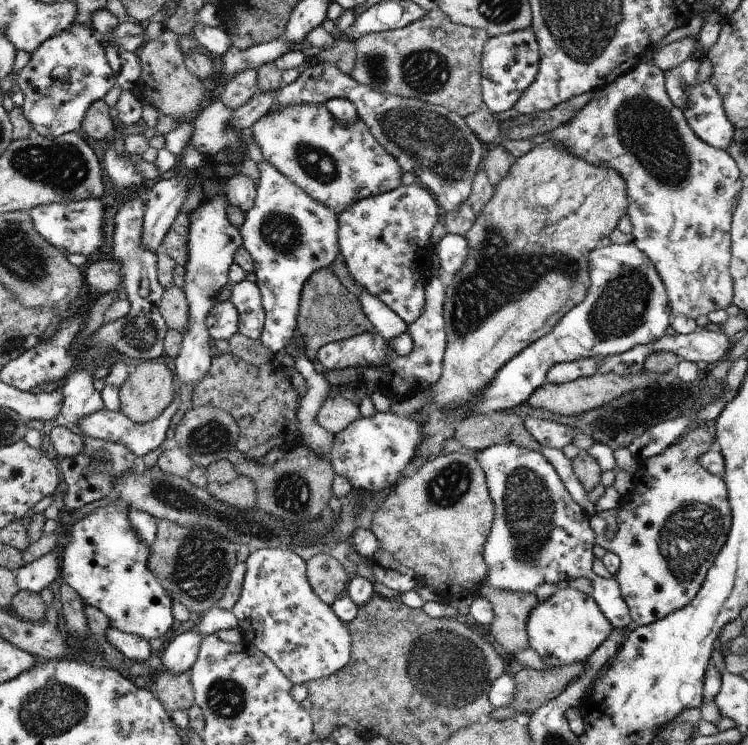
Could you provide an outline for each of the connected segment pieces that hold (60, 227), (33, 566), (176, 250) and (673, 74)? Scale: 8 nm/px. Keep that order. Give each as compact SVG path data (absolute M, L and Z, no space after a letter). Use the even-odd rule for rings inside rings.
M101 198L41 204L29 210L34 228L51 245L62 251L87 257L94 250L100 250L100 246L104 244L104 214L106 210Z
M52 549L37 560L22 566L15 573L19 590L40 593L44 588L55 588L59 584L59 550Z
M179 212L176 220L165 234L163 244L164 250L170 258L178 265L185 266L188 262L189 251L189 215Z
M699 58L685 60L677 67L665 72L665 87L674 106L682 109L687 105L684 86L697 85L698 71L700 68Z

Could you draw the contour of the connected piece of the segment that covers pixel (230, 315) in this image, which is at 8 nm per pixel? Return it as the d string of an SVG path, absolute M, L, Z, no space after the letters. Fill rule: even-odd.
M228 299L216 304L207 317L207 327L212 339L229 340L240 332L240 313Z

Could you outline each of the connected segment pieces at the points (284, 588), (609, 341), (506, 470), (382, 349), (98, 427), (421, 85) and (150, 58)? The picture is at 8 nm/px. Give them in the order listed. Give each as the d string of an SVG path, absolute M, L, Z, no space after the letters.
M263 548L252 551L246 560L247 570L242 582L240 596L232 612L238 619L241 634L260 652L273 660L294 685L304 685L344 668L353 654L353 639L345 622L313 591L309 583L307 564L290 549Z
M634 242L612 243L607 247L594 249L589 254L589 277L591 285L586 298L570 312L567 312L566 316L562 317L557 326L552 329L552 332L539 338L512 360L503 364L494 378L481 391L473 394L471 403L468 403L467 407L464 406L466 417L488 415L506 410L509 412L519 410L526 405L534 390L547 382L548 371L555 364L617 355L634 348L636 345L648 344L650 341L658 340L665 335L664 332L671 324L672 319L668 295L654 263Z
M500 443L489 446L474 454L485 472L487 487L495 506L493 525L484 545L489 573L485 582L499 589L535 592L541 584L557 584L560 580L583 576L592 582L592 598L604 616L616 628L624 629L632 622L631 614L624 602L618 581L603 578L592 571L595 534L590 526L591 516L576 503L560 479L554 466L540 451L519 447L514 443Z
M432 277L425 288L425 305L421 315L410 324L407 324L407 331L413 340L414 346L406 356L400 356L395 350L391 351L385 338L379 335L375 329L354 335L349 339L328 343L318 352L318 363L324 370L342 370L363 368L381 368L384 376L381 392L392 401L404 399L419 388L422 384L432 385L441 377L443 369L443 356L447 345L445 331L445 320L443 315L446 298L446 286L438 277Z
M174 398L173 402L161 412L160 416L151 420L148 423L135 423L132 422L124 413L120 410L109 411L104 408L101 411L95 412L93 415L87 416L79 423L79 427L88 433L91 437L97 439L109 440L115 443L120 443L131 450L139 459L146 456L148 452L156 450L159 446L162 446L164 440L166 440L166 432L170 428L170 420L172 416L178 412L178 406L180 400Z
M436 8L405 27L357 37L356 60L349 75L358 84L375 88L377 91L383 90L388 95L438 105L466 118L476 111L488 109L482 96L481 60L483 48L489 38L485 30L452 22L448 15Z
M164 28L158 38L144 42L137 53L141 60L140 92L160 113L175 119L186 118L202 104L204 84L194 72L190 72L185 63L185 54L181 46L178 46L178 36L174 32Z

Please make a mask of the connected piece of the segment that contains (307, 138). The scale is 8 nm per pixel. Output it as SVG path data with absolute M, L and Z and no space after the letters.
M297 104L288 105L279 111L266 113L260 120L257 120L252 126L253 138L260 150L262 151L264 161L274 165L284 176L289 177L295 185L298 185L305 193L309 193L314 200L320 204L326 205L329 209L333 209L338 215L352 207L359 200L367 199L376 195L384 195L387 192L393 191L401 185L402 175L405 173L399 162L392 156L375 138L372 136L370 129L366 123L358 116L352 124L347 125L335 119L335 116L327 109L326 104Z

